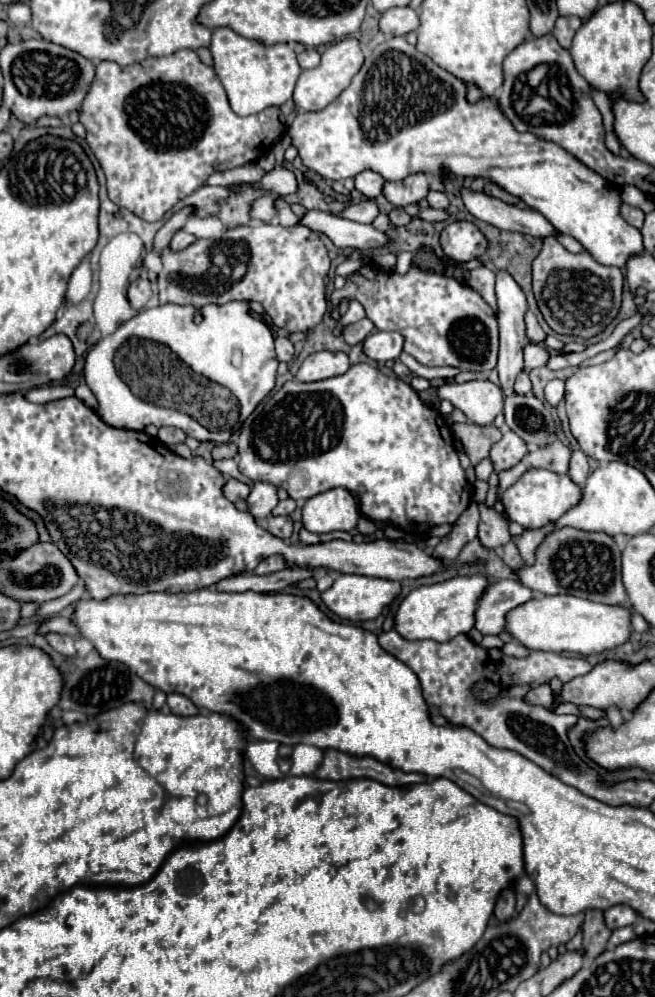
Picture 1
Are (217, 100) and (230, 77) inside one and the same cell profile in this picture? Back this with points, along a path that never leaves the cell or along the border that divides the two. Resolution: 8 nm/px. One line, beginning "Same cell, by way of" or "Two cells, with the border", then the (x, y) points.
Two cells, with the border (212, 67), (225, 88), (231, 109), (237, 115), (248, 117), (260, 113), (263, 109), (267, 109), (267, 107), (274, 106), (283, 109)

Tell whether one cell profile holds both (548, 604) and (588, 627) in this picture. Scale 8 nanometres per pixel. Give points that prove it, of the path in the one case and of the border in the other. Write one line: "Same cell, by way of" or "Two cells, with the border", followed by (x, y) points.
Same cell, by way of (568, 615)

